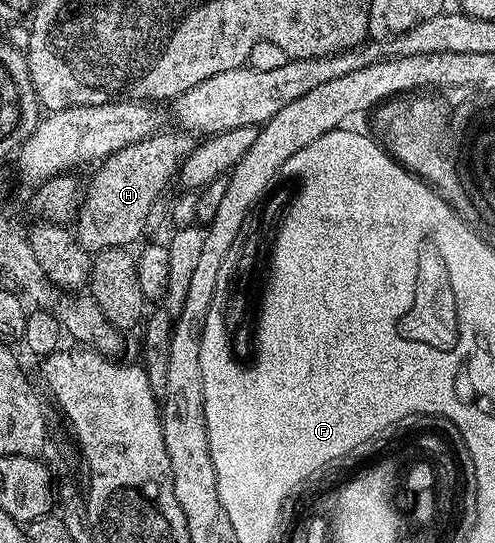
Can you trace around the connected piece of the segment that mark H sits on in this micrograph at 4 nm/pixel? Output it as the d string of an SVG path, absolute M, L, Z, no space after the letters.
M184 129L173 131L162 130L160 133L148 135L143 141L135 145L127 145L119 149L114 155L109 155L96 168L93 180L87 183L84 188L80 204L75 216L75 234L77 240L85 246L85 250L90 253L106 251L112 247L128 248L129 243L133 243L145 231L145 222L149 219L149 214L153 211L153 206L157 203L157 198L165 191L172 177L178 172L182 163L189 157L190 153L198 147L199 139L196 134Z

